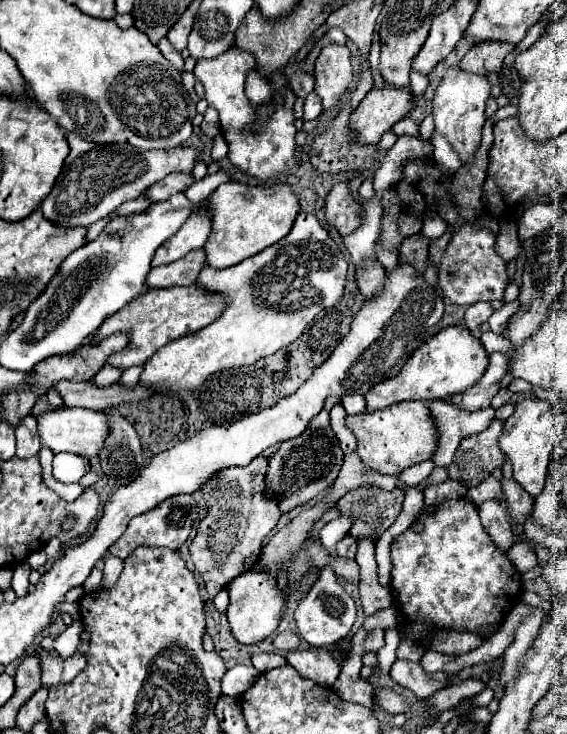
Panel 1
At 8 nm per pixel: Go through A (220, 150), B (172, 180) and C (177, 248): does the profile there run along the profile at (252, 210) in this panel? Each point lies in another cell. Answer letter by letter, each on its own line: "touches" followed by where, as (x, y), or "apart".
A: apart
B: apart
C: touches (209, 222)

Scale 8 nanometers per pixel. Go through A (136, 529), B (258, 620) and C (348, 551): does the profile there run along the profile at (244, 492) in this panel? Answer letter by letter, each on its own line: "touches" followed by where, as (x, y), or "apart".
A: touches (205, 503)
B: touches (237, 577)
C: apart

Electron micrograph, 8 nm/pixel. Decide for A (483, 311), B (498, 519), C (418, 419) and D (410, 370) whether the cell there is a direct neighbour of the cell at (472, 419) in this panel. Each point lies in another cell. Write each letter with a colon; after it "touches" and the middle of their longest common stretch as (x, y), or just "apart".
A: apart
B: apart
C: touches (437, 428)
D: touches (438, 398)

